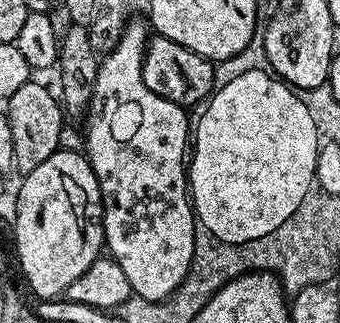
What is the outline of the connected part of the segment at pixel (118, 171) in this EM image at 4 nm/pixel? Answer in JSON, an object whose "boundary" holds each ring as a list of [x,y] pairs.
{"boundary":[[[130,20],[122,37],[109,53],[100,58],[93,94],[89,97],[83,152],[95,171],[101,188],[108,256],[123,267],[134,294],[148,301],[166,301],[183,283],[193,262],[193,244],[199,232],[195,210],[187,192],[187,146],[191,141],[191,117],[182,106],[155,95],[143,83],[141,64],[151,29],[144,20]]]}

